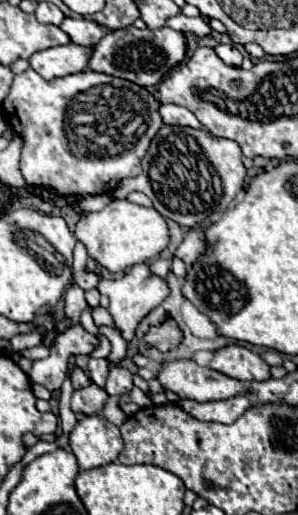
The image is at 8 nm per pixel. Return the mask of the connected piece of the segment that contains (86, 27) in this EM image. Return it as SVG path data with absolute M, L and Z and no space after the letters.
M84 17L66 19L60 25L60 29L64 29L72 37L74 43L84 45L84 47L94 47L108 33L108 29L104 25L98 25L98 23L90 21L90 19L84 19Z

